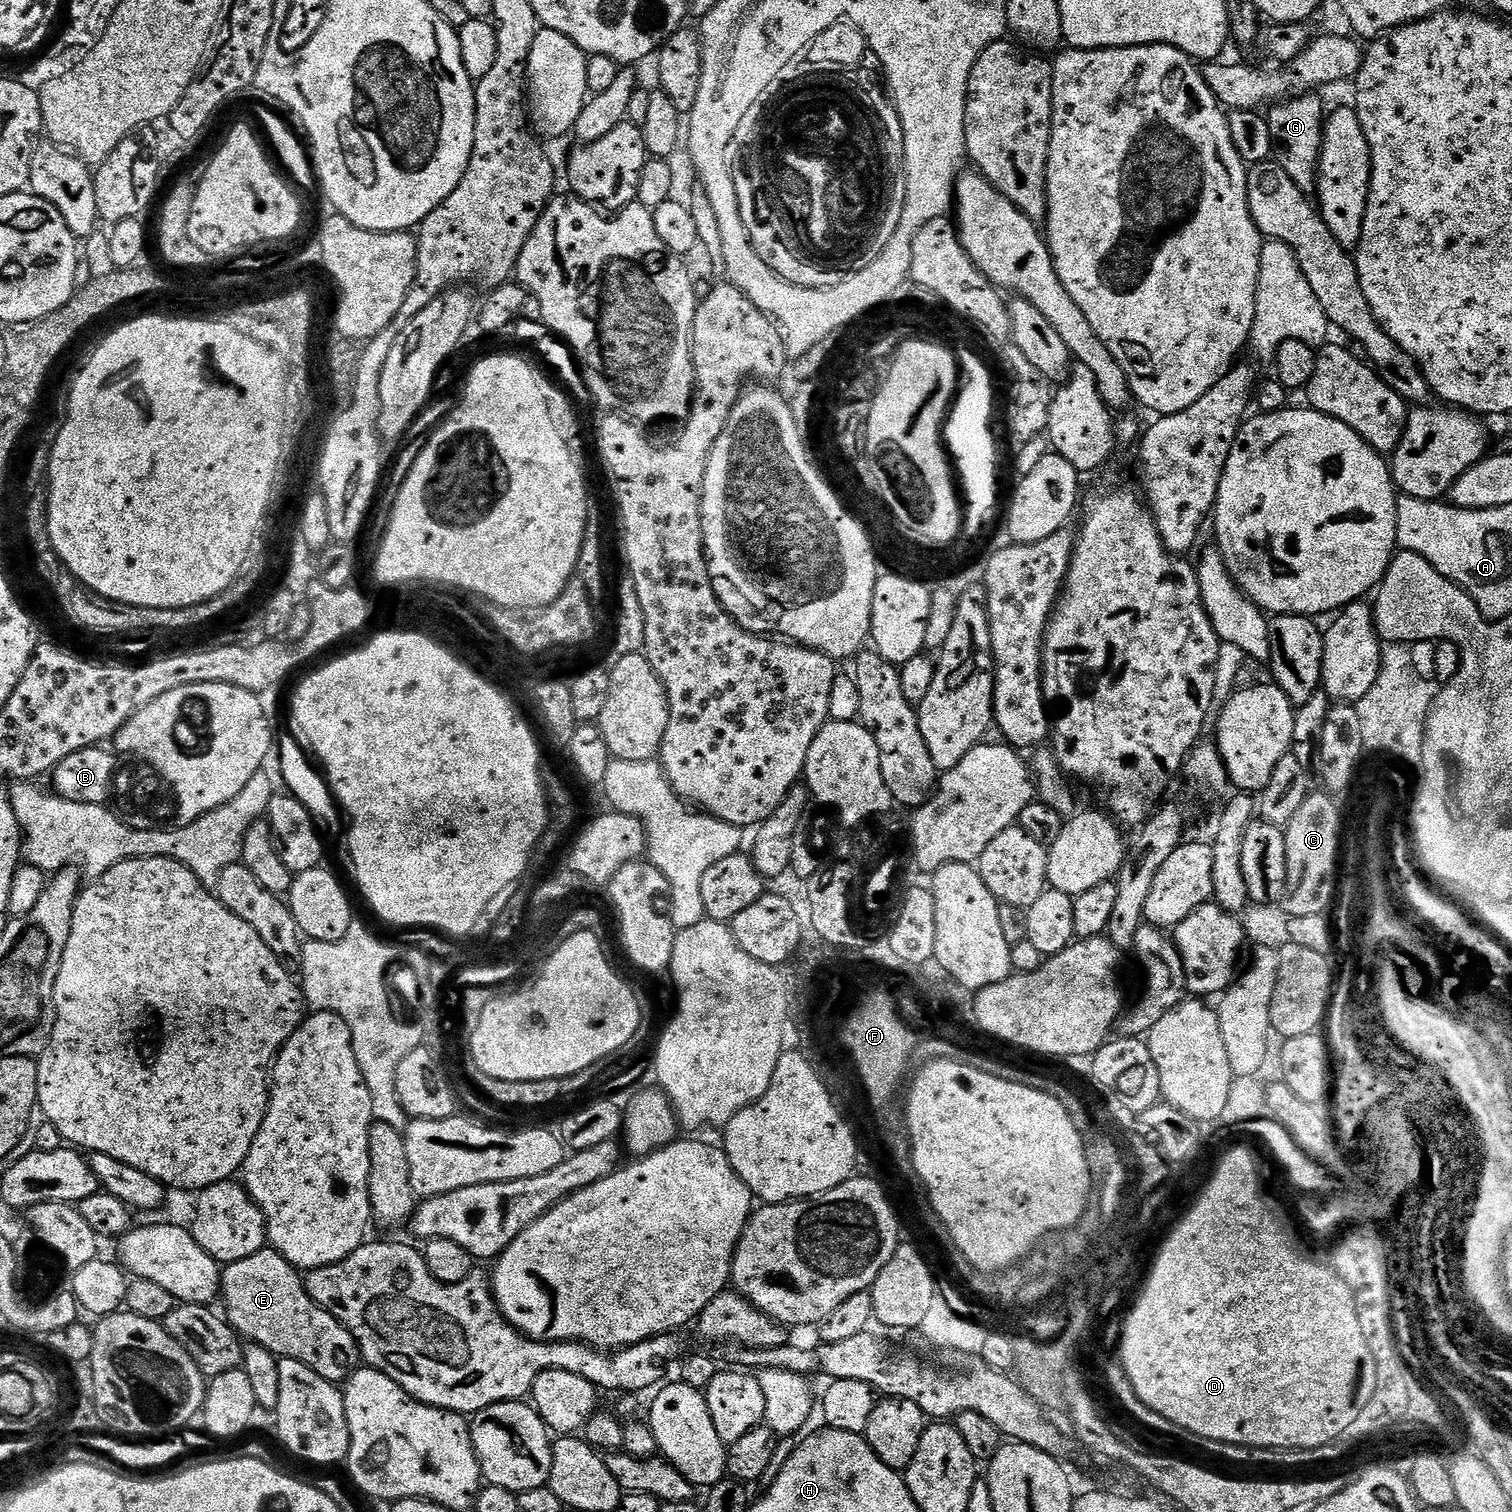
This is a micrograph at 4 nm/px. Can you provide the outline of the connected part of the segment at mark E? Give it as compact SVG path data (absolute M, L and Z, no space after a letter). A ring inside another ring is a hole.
M265 1250L227 1265L222 1273L222 1312L237 1336L265 1347L277 1358L302 1362L337 1386L361 1367L360 1348L350 1330L312 1301L305 1277L286 1258Z

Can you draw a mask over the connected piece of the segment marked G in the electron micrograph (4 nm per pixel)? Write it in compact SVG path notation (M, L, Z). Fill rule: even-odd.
M1303 94L1290 100L1279 101L1267 109L1266 119L1272 143L1271 159L1298 186L1298 190L1312 194L1316 191L1316 177L1319 175L1320 146L1324 137L1326 107L1319 95Z

